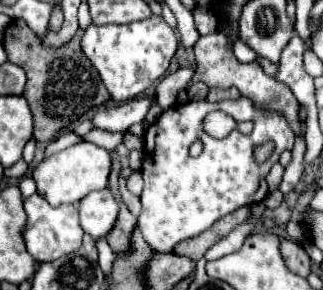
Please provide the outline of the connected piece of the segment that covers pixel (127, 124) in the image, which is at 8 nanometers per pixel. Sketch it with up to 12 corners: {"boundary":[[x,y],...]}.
{"boundary":[[144,95],[96,111],[94,127],[128,131],[148,115],[154,97]]}

